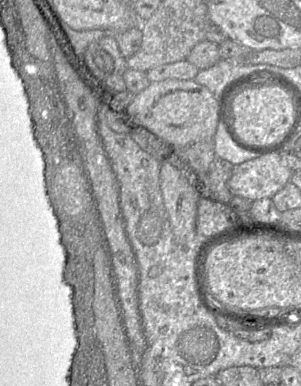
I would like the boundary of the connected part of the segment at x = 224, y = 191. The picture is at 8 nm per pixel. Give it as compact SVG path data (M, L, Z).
M218 159L205 173L198 173L197 188L201 198L229 204L233 198L228 182L235 166L227 160Z

